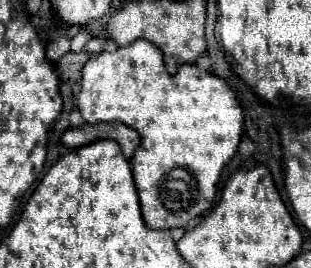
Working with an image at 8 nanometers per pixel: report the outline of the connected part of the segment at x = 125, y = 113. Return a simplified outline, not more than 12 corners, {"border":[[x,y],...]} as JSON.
{"border":[[150,41],[82,69],[86,123],[140,135],[150,229],[214,205],[244,111],[220,77]]}

